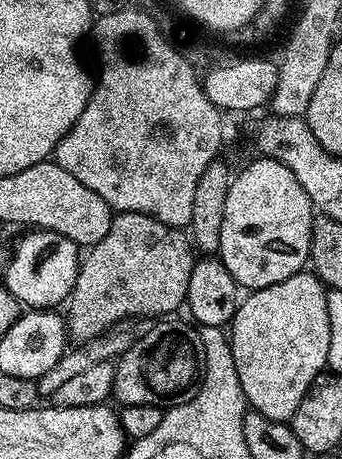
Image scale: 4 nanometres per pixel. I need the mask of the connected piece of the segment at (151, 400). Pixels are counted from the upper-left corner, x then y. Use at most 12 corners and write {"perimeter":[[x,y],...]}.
{"perimeter":[[155,321],[117,359],[122,406],[179,406],[202,387],[189,321]]}

